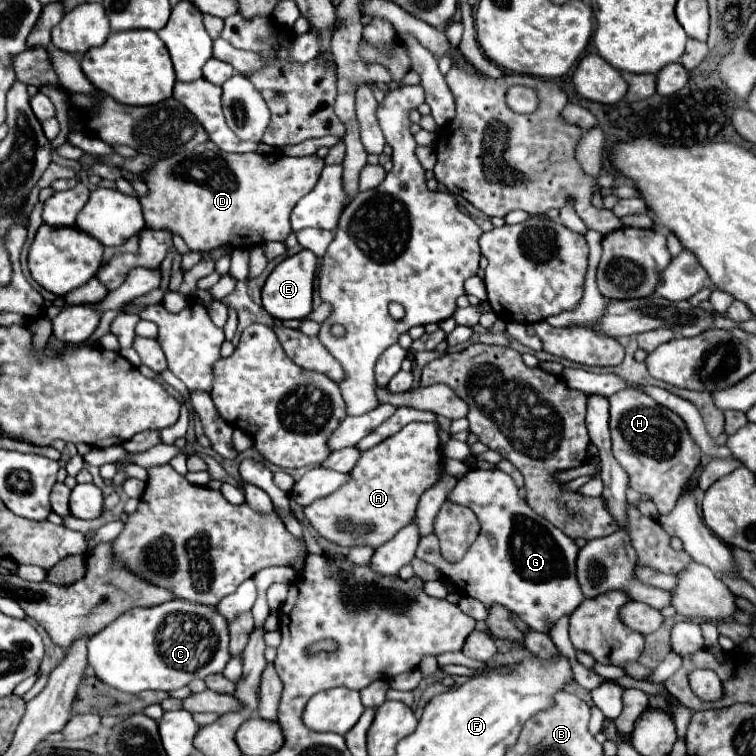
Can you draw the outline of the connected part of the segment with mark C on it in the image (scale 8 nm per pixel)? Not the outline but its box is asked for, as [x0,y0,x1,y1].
[89,599,229,693]

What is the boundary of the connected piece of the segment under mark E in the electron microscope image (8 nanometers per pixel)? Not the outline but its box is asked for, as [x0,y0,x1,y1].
[263,251,317,319]

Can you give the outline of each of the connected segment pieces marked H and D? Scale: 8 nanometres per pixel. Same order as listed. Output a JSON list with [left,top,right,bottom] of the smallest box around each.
[[609,389,701,515],[141,141,325,251]]

